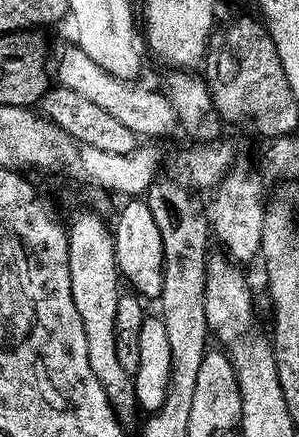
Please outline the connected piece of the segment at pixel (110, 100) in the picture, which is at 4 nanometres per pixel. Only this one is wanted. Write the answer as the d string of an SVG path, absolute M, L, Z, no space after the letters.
M70 43L70 46L64 48L58 57L56 73L54 72L55 78L58 77L57 82L107 110L112 117L116 117L118 121L128 126L128 129L132 129L135 135L144 139L162 137L172 134L179 128L180 120L176 117L175 107L163 92L136 87L138 85L129 80L116 78L101 69L96 61L92 61L82 49L77 47L77 44Z

